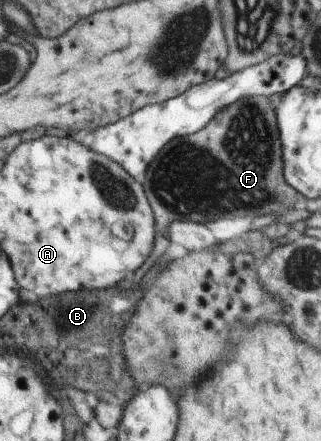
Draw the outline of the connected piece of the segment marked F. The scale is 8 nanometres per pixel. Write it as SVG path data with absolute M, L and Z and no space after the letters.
M263 97L239 99L218 112L199 132L170 140L149 163L141 180L154 212L156 231L164 233L173 222L205 223L218 218L282 215L294 210L297 191L285 180L282 144L277 138L280 136L274 108Z

